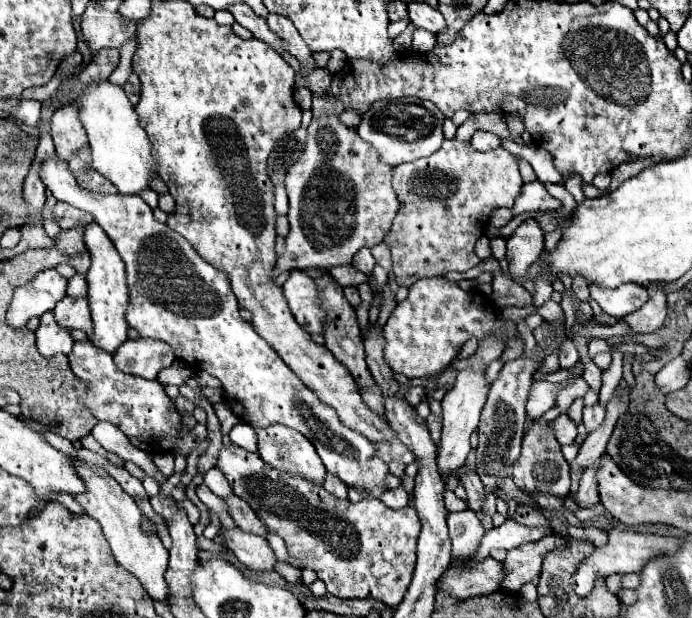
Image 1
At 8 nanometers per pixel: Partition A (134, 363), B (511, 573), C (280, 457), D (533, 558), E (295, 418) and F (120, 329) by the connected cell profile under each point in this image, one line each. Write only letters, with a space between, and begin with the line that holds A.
A
B D
C
E
F

